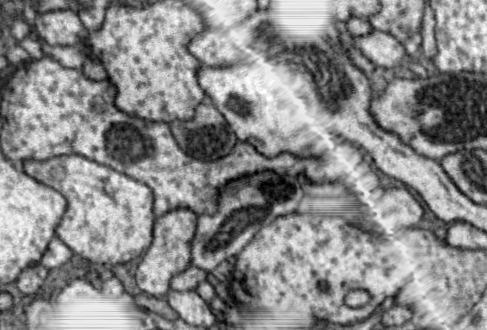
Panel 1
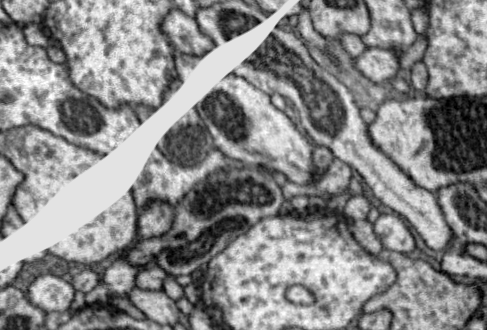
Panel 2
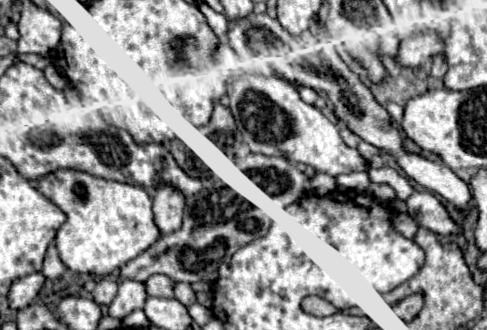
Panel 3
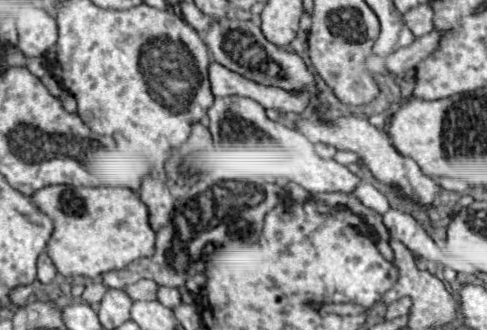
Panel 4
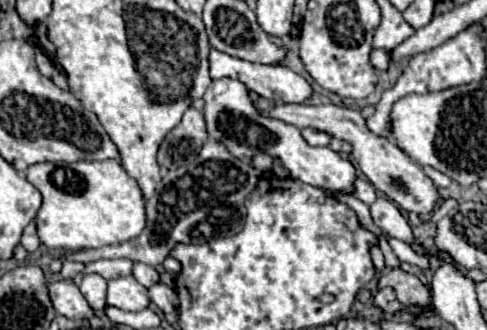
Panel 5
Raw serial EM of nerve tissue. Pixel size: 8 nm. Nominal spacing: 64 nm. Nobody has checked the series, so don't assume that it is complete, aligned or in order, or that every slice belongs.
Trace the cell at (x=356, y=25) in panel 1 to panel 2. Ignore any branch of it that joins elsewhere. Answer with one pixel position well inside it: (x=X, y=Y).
(x=354, y=44)

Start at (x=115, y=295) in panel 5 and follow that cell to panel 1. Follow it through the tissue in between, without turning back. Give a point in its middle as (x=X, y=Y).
(x=194, y=309)

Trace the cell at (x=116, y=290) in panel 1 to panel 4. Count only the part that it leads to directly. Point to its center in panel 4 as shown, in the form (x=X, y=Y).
(x=95, y=293)

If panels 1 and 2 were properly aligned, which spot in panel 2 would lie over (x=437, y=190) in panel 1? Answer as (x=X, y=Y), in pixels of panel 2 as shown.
(x=427, y=219)

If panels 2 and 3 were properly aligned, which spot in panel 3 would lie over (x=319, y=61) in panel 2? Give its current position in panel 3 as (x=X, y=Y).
(x=347, y=60)

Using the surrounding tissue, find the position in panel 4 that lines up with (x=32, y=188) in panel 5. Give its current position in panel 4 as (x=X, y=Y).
(x=46, y=216)

